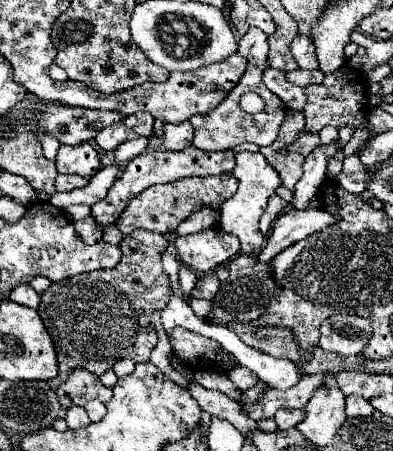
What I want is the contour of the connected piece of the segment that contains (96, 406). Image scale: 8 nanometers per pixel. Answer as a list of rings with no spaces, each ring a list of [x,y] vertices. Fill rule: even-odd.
[[[88,401],[86,411],[88,411],[88,417],[90,417],[91,422],[102,421],[106,415],[106,407],[100,401]]]

